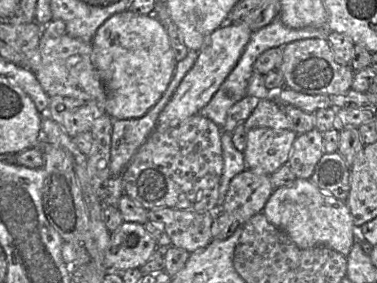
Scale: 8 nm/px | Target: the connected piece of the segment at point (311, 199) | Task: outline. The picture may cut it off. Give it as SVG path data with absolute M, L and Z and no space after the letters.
M296 178L290 185L274 189L262 213L300 249L327 246L347 257L355 241L355 225L347 203L322 192L307 179Z

